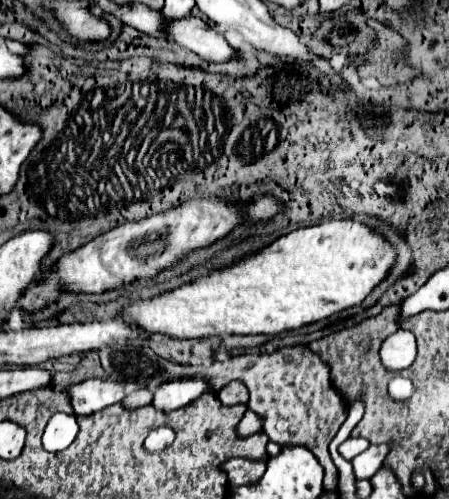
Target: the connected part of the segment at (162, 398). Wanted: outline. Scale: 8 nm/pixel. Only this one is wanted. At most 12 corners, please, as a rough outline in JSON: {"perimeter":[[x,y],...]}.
{"perimeter":[[175,380],[157,388],[151,406],[175,412],[203,392],[205,380]]}

